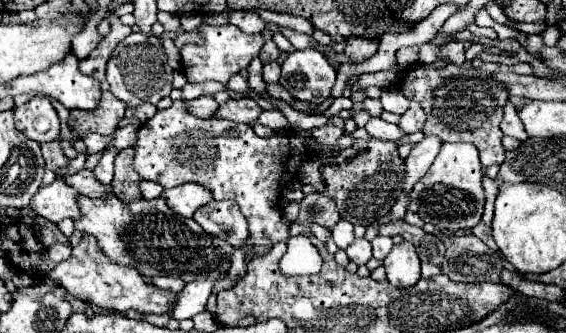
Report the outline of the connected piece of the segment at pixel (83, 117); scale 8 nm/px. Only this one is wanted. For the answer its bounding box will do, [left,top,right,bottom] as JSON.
[69,93,125,137]

